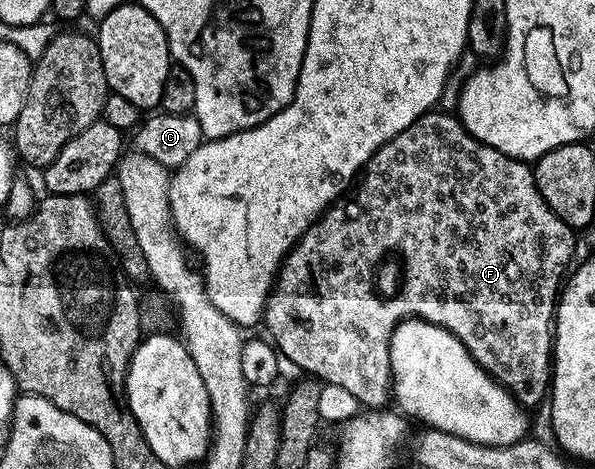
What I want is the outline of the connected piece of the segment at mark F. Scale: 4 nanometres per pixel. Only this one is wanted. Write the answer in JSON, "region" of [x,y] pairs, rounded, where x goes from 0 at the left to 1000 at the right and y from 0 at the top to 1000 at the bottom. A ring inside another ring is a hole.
{"region":[[[724,232],[714,245],[686,267],[666,292],[659,292],[630,330],[615,345],[607,367],[608,392],[595,407],[595,433],[583,441],[561,437],[553,443],[496,518],[466,580],[454,633],[447,642],[444,691],[454,704],[457,725],[469,759],[487,774],[496,774],[516,802],[543,819],[571,821],[598,846],[603,864],[615,872],[642,872],[657,857],[659,810],[655,806],[655,721],[679,680],[716,680],[736,697],[753,701],[778,736],[788,744],[790,759],[813,785],[818,800],[829,800],[879,868],[896,872],[911,849],[919,849],[928,825],[928,742],[931,738],[931,691],[934,657],[941,635],[941,614],[948,588],[960,567],[958,550],[965,544],[965,501],[961,486],[914,429],[908,403],[897,384],[897,367],[889,345],[862,339],[803,296],[797,296],[761,243],[748,245],[738,232]],[[654,535],[669,535],[676,550],[676,614],[657,638],[634,638],[622,593],[629,586],[629,567]]]}

